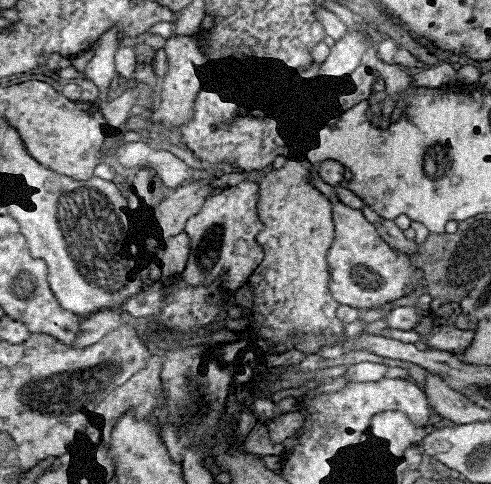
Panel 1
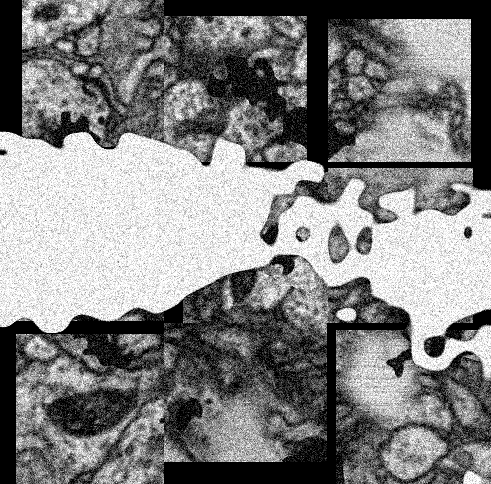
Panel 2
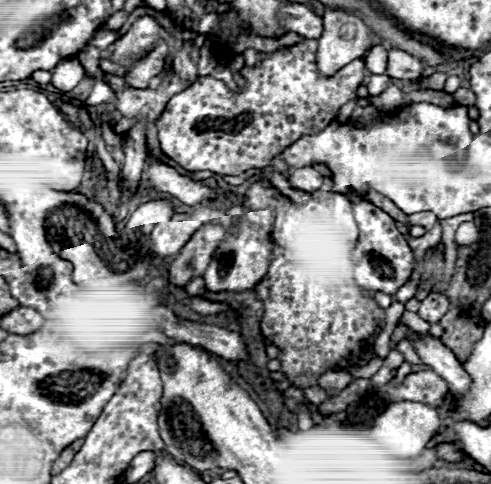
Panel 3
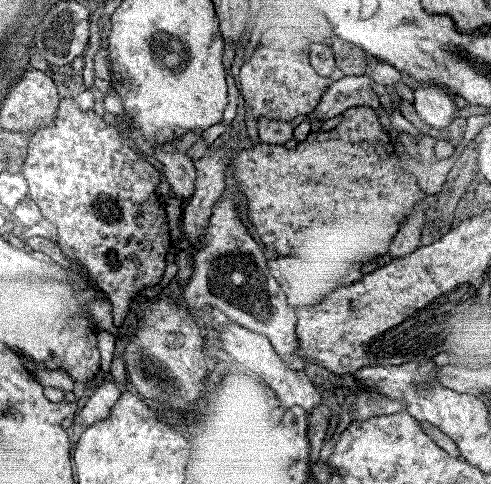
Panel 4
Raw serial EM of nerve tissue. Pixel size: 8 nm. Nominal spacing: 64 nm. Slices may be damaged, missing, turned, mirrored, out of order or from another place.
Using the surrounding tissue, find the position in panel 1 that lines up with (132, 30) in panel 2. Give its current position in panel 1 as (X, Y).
(127, 54)

